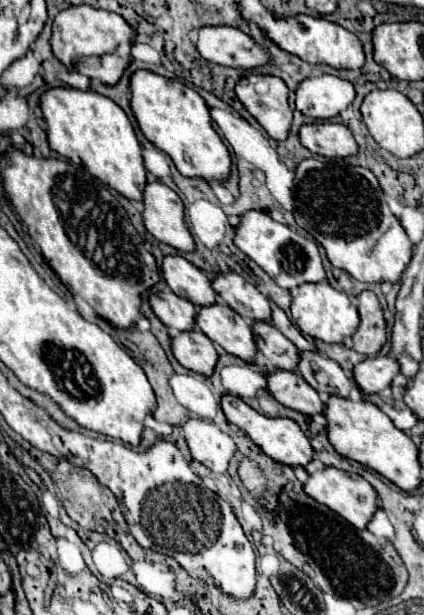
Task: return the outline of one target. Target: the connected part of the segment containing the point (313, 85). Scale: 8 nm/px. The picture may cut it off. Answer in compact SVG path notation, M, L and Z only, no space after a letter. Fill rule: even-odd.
M324 74L306 78L296 88L296 110L310 118L328 120L346 110L352 104L354 96L354 86L338 76Z

